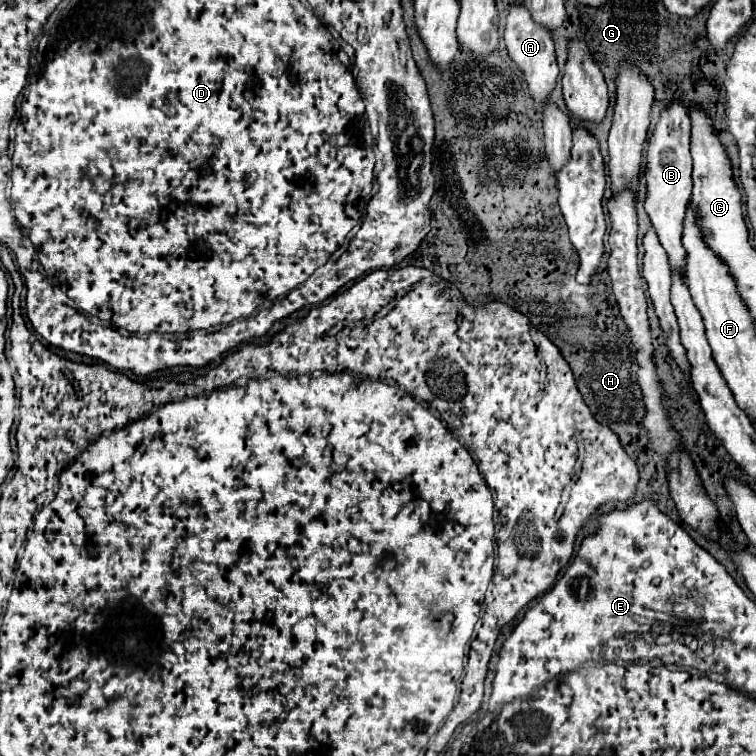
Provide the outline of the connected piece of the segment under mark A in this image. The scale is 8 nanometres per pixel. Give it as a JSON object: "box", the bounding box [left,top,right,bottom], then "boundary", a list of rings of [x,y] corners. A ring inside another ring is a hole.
{"box":[504,3,558,105],"boundary":[[[512,3],[512,9],[506,17],[504,41],[506,41],[506,49],[508,49],[510,59],[524,71],[526,83],[530,87],[530,93],[532,93],[534,101],[538,105],[548,103],[550,91],[554,89],[556,79],[558,79],[558,63],[556,63],[556,55],[554,55],[552,33],[544,25],[534,23],[530,11],[522,3]]]}

